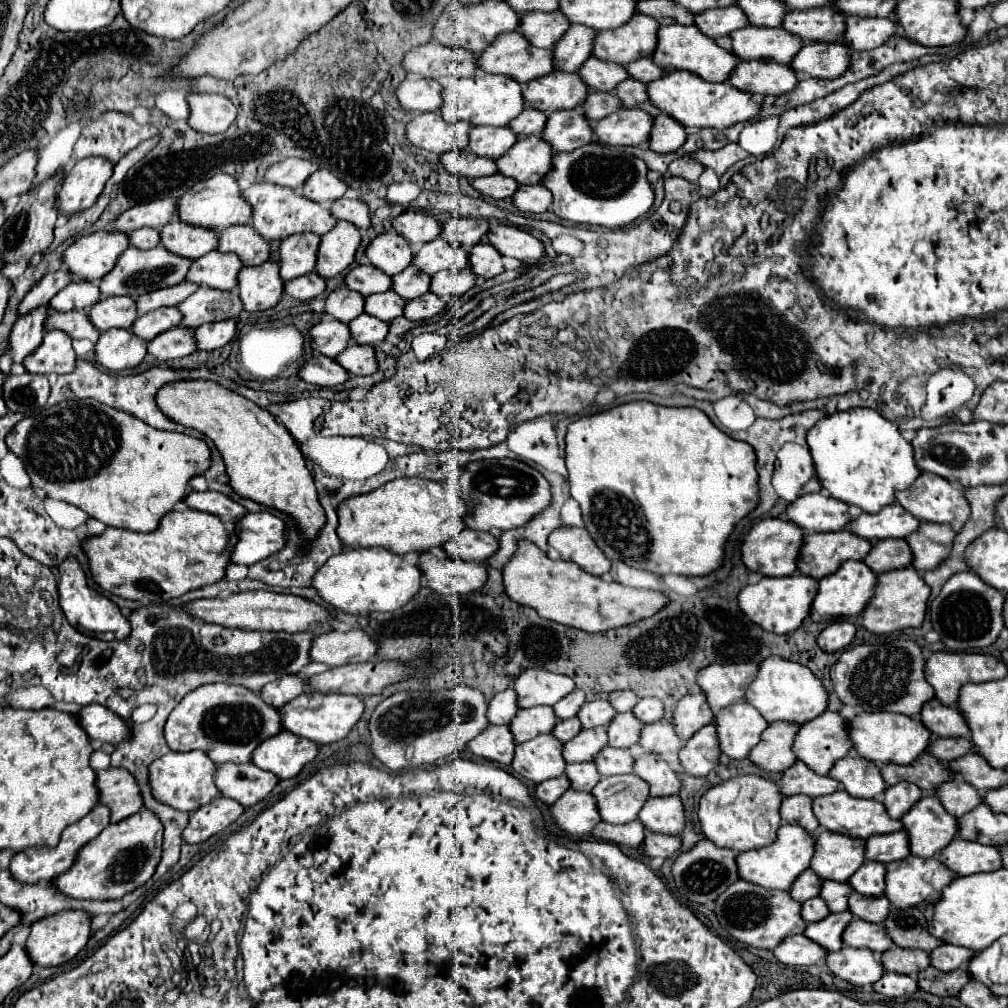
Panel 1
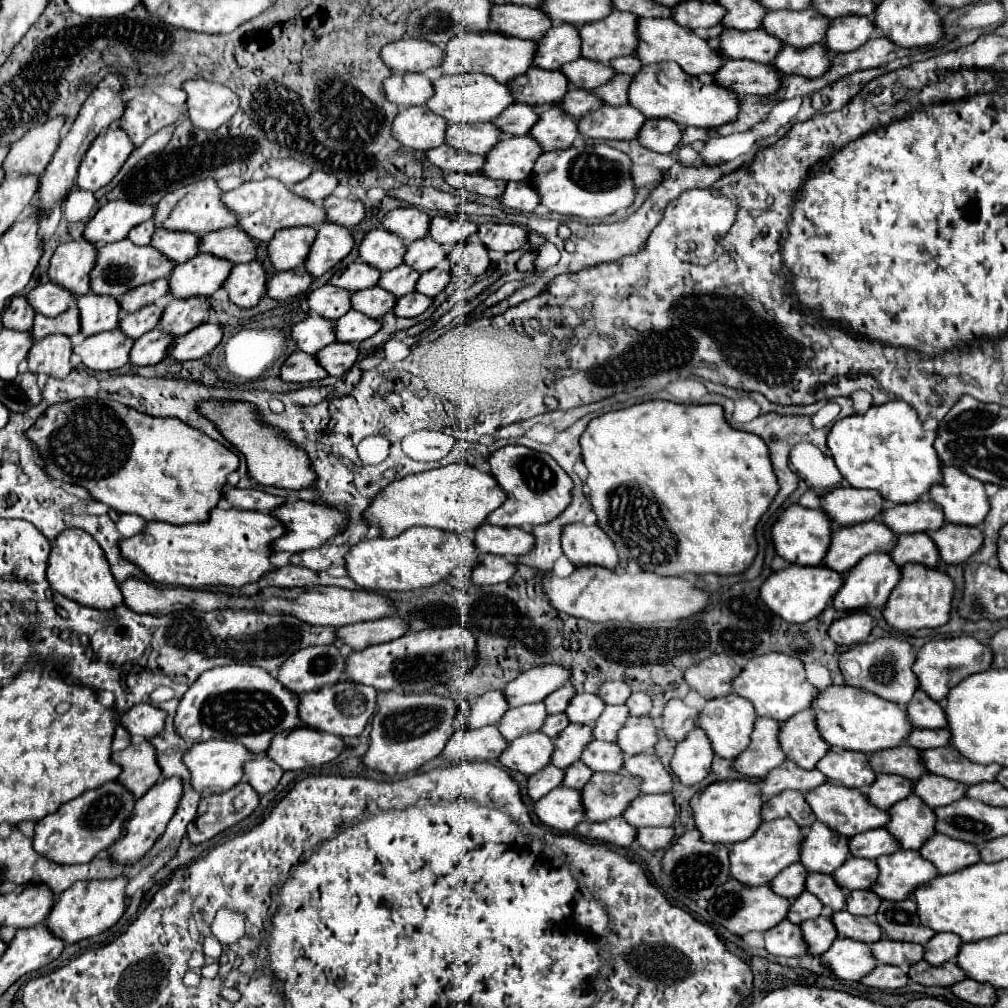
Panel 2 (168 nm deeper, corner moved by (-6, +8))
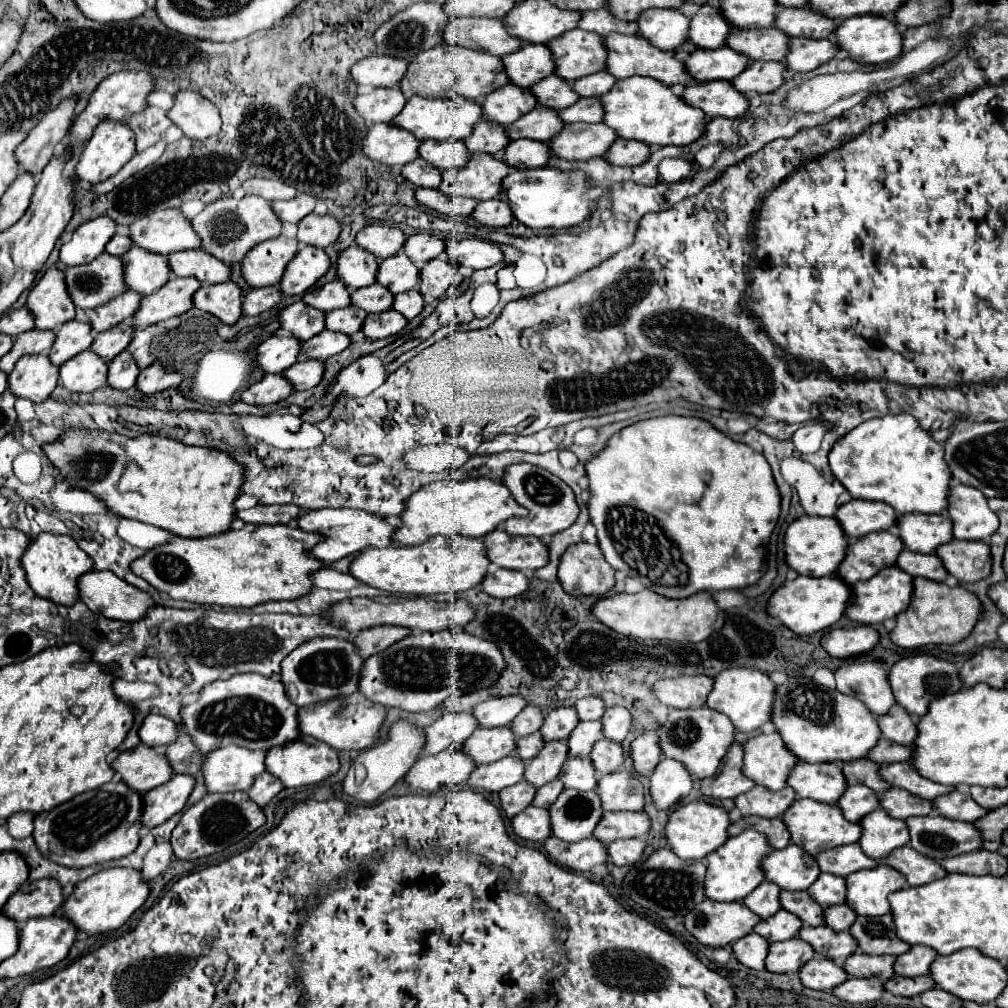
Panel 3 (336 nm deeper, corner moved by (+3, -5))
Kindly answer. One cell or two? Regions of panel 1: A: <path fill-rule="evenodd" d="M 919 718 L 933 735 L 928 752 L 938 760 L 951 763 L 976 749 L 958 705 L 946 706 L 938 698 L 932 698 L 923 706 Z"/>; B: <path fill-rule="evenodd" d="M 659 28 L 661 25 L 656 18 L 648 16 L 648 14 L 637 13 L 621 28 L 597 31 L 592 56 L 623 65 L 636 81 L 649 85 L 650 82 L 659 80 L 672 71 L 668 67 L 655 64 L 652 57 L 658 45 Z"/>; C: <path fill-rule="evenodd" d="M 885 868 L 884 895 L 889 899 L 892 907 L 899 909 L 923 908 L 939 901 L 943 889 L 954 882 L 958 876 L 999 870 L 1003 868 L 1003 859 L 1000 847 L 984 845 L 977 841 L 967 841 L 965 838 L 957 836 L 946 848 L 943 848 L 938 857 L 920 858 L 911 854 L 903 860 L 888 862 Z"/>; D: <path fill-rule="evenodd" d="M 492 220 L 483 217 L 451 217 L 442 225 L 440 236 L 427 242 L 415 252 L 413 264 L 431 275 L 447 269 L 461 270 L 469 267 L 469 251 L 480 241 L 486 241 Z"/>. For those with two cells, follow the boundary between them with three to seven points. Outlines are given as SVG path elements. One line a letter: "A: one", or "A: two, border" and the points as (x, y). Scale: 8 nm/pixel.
A: two, border (933, 737), (951, 736), (969, 737)
B: two, border (651, 57), (639, 57), (628, 62), (625, 66)
C: two, border (938, 856), (948, 867), (957, 876)
D: two, border (440, 235), (451, 243), (462, 245), (468, 251)

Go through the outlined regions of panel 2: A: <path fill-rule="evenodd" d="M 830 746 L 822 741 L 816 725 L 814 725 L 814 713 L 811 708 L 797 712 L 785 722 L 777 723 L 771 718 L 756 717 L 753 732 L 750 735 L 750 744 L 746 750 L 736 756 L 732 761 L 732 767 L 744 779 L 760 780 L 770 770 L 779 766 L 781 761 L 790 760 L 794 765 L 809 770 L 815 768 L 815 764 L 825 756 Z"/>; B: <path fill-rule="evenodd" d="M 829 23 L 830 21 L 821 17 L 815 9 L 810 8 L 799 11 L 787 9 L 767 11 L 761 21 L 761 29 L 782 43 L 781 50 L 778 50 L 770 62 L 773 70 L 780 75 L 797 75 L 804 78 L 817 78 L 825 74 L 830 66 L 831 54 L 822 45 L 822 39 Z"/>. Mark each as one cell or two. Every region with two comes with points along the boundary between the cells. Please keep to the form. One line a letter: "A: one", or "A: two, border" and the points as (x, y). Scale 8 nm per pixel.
A: two, border (778, 723), (777, 744), (786, 759)
B: two, border (821, 43), (806, 45), (802, 48), (795, 48), (788, 44), (782, 45)

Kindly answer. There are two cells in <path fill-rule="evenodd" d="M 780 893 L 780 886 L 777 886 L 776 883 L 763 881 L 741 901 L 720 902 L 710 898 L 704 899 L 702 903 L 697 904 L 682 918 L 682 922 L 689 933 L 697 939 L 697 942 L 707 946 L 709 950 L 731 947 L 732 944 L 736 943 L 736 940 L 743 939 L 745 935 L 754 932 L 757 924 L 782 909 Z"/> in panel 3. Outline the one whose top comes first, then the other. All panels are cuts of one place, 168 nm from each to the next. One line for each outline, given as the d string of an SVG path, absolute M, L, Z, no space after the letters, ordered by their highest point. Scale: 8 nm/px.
M763 881L750 895L744 896L741 902L765 920L782 909L780 906L780 893L780 886L777 886L776 883Z
M710 898L704 899L682 918L686 929L697 942L707 946L709 950L723 947L731 947L736 940L743 939L745 935L754 932L756 925L763 921L759 915L749 910L741 901L720 902Z

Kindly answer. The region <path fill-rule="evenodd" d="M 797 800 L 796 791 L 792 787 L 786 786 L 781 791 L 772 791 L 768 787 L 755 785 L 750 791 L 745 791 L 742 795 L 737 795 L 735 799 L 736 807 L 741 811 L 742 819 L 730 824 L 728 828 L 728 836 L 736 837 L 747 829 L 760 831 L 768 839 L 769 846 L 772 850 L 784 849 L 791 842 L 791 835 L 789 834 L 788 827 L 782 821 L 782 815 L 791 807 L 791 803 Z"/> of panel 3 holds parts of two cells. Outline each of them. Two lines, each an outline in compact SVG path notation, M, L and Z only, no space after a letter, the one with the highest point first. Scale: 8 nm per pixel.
M755 785L750 791L737 795L735 804L744 817L782 818L794 800L797 800L797 794L790 786L781 791L772 791L768 787Z
M759 816L744 817L735 823L730 824L728 828L728 836L736 837L743 831L752 829L760 831L768 839L769 846L772 850L784 849L791 842L791 835L788 827L785 826L781 818L765 818Z

